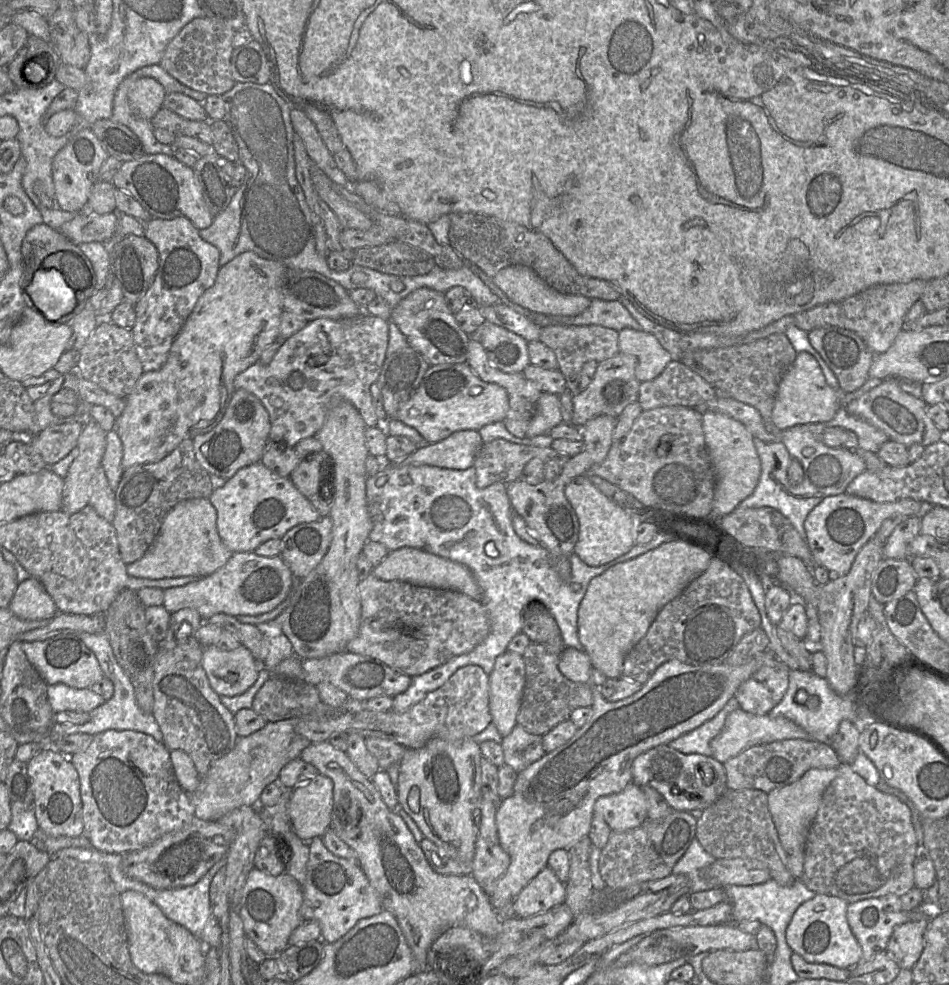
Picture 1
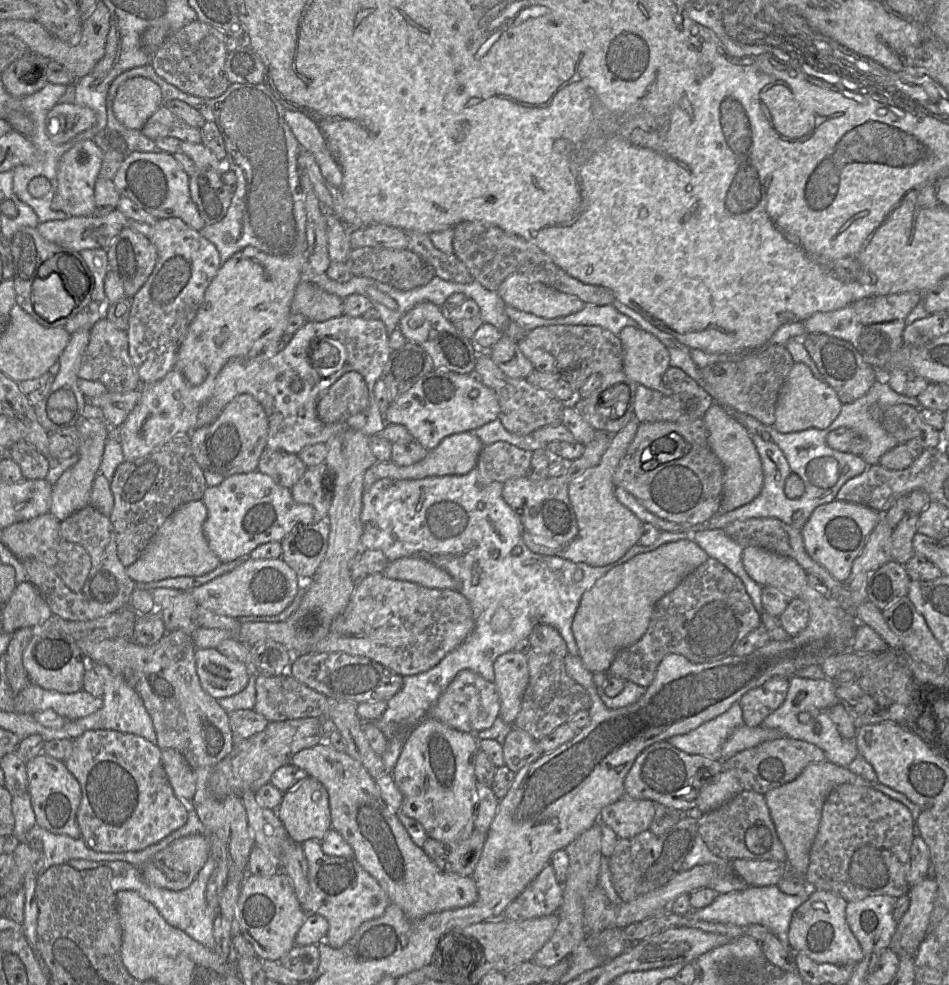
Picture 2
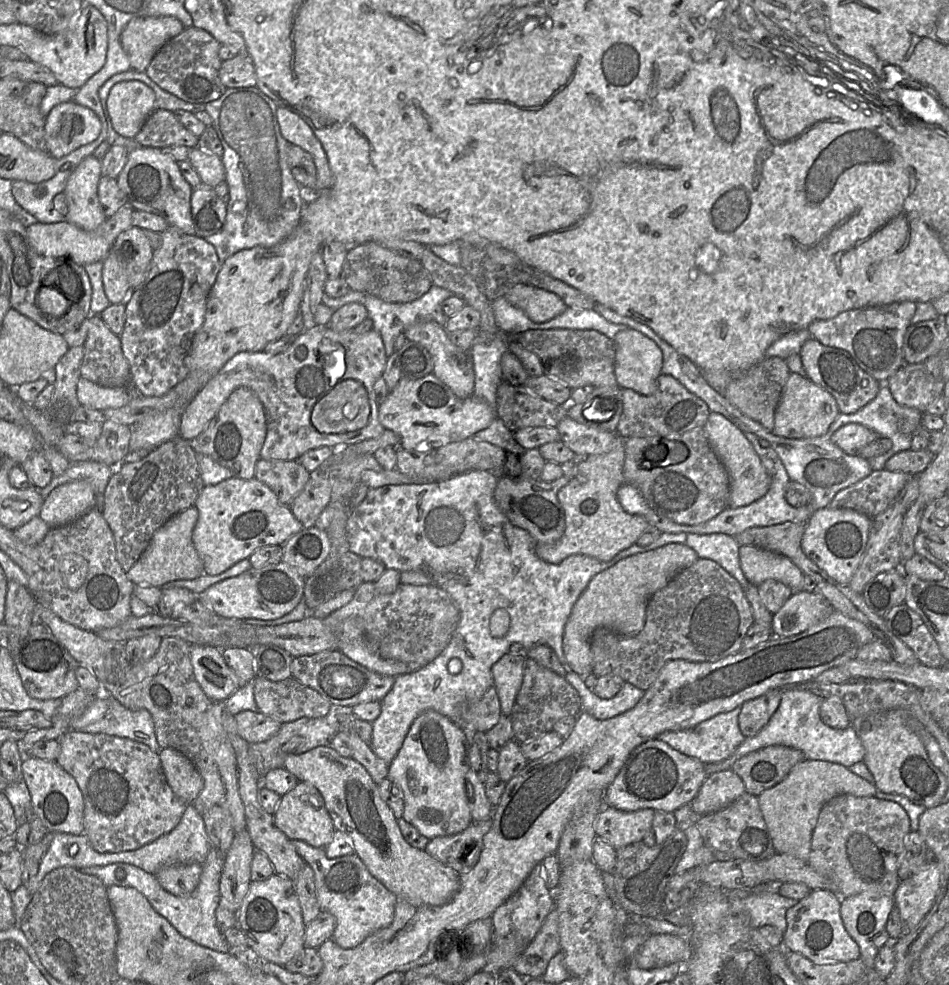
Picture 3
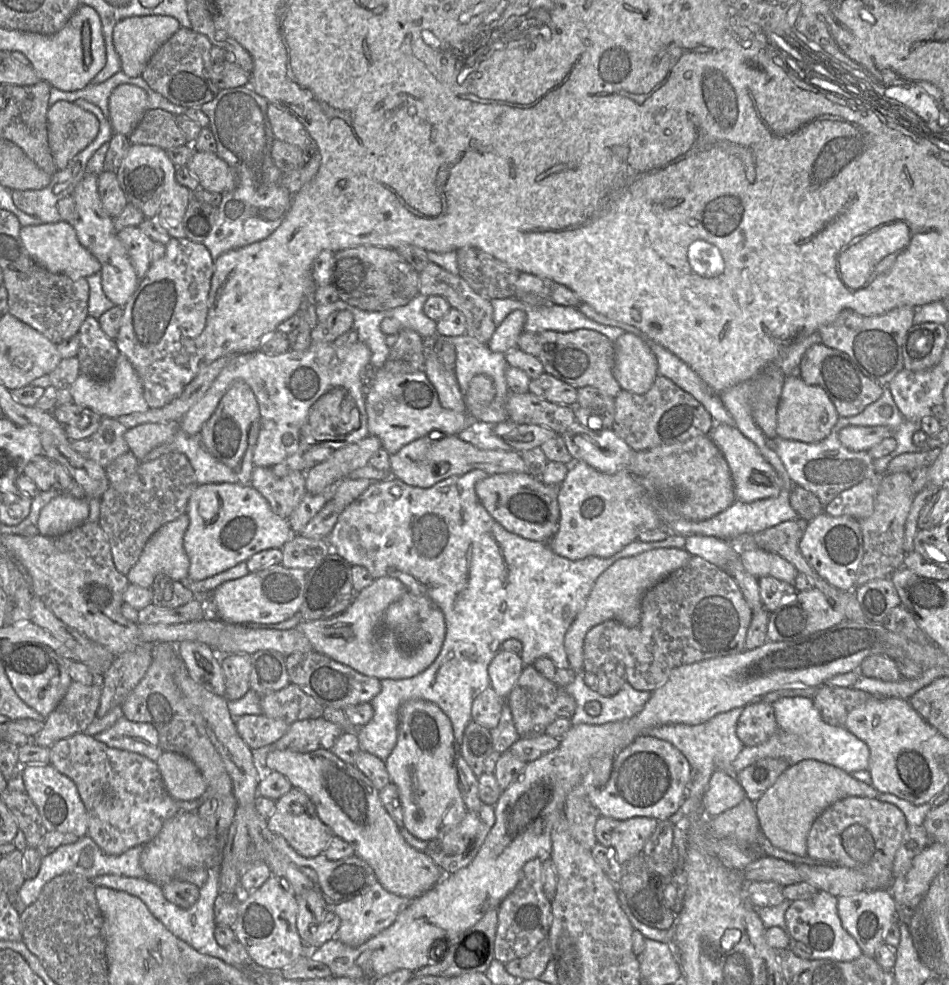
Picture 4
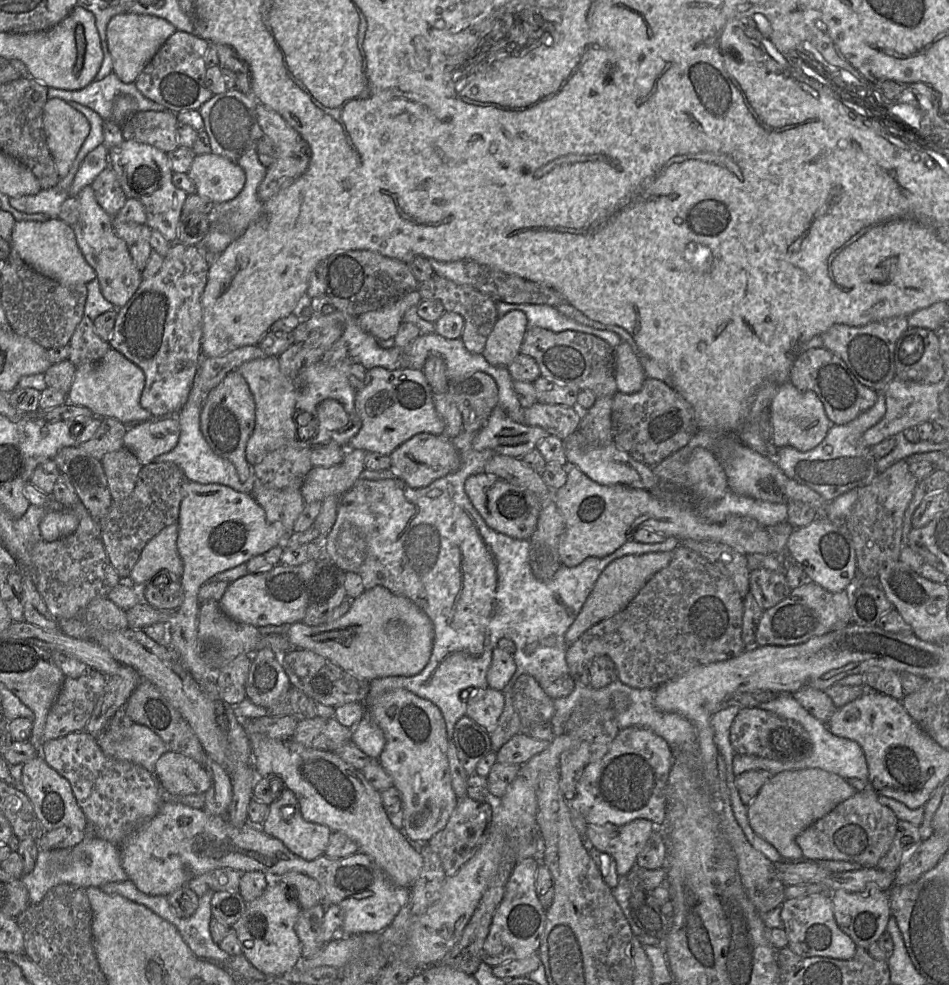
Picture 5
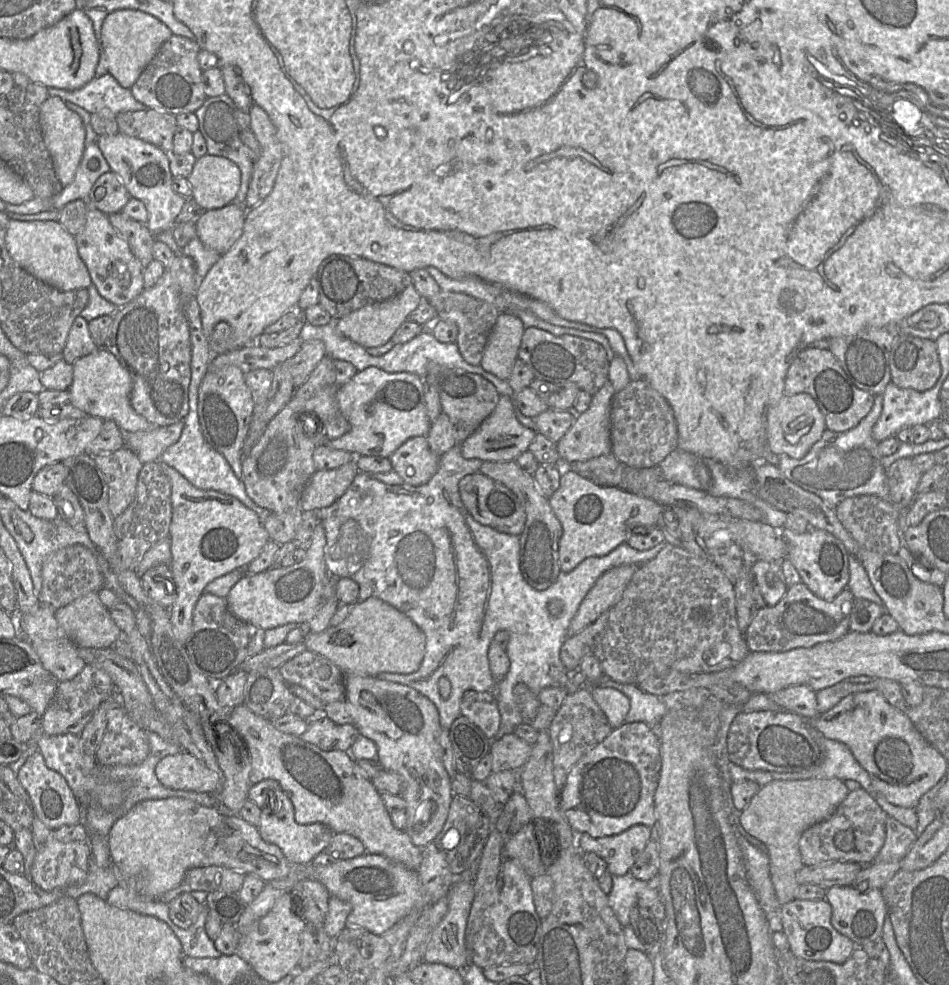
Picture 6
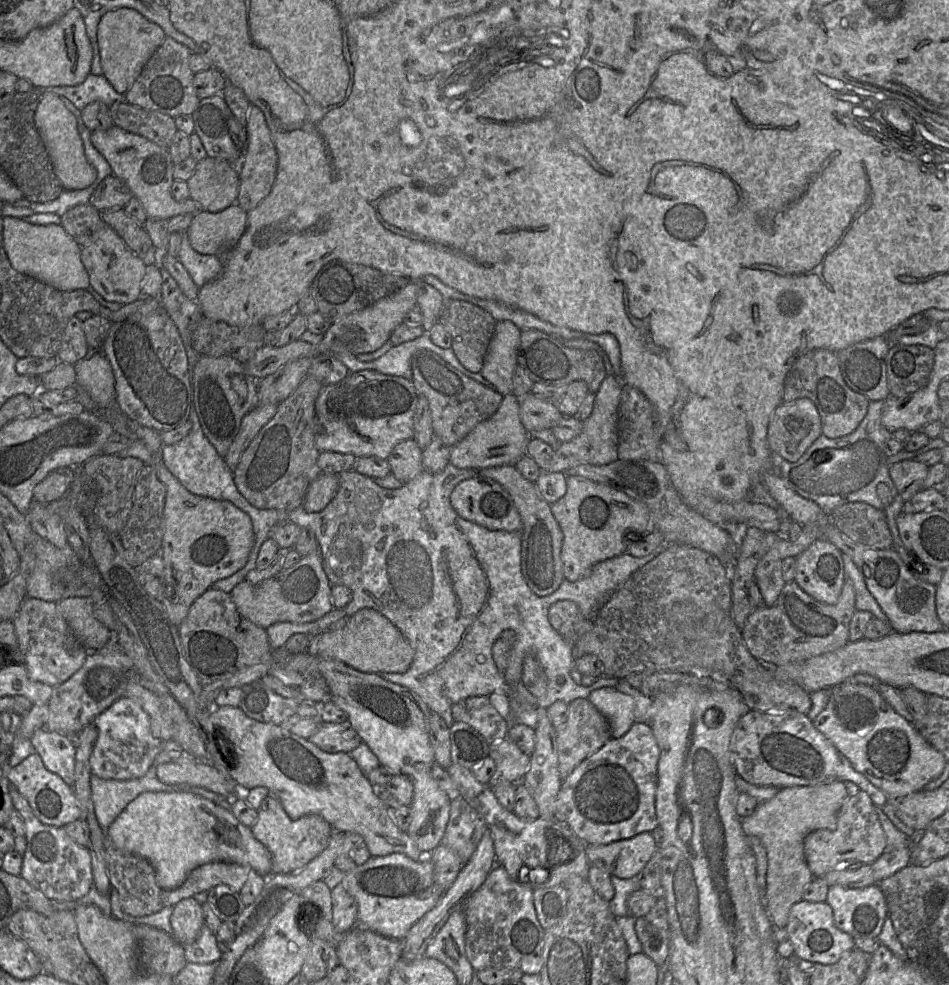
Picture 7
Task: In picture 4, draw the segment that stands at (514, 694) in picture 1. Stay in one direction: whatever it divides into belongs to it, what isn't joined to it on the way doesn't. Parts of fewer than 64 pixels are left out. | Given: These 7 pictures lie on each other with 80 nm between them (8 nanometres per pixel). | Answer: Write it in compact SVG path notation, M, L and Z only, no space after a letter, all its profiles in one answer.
M502 649L488 667L491 687L501 698L507 700L523 669L524 663L519 654Z

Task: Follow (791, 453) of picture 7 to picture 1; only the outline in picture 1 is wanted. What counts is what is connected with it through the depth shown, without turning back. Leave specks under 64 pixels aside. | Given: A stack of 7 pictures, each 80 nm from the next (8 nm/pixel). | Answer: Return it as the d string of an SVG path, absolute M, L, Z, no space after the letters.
M808 352L798 353L782 378L772 411L772 423L781 431L794 426L829 422L840 408L841 392L830 387L816 358Z

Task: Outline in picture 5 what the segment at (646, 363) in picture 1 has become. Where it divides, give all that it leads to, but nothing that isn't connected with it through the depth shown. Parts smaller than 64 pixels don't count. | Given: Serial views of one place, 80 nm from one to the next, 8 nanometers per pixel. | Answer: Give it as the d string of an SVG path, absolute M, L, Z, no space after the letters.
M622 340L613 349L613 359L617 391L624 394L633 394L640 391L647 377L640 358L632 346Z

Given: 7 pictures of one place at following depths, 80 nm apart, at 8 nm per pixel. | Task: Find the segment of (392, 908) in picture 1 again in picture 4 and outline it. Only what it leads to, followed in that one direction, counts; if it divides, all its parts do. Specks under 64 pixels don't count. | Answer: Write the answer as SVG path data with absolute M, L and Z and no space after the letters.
M325 749L309 753L272 750L266 755L264 762L267 770L281 773L290 781L292 788L301 790L310 798L318 817L330 828L333 836L345 840L353 847L355 855L372 867L378 881L387 891L408 901L414 900L431 890L443 878L441 868L425 852L415 850L405 841L399 827L383 807L379 791L355 765L343 762Z

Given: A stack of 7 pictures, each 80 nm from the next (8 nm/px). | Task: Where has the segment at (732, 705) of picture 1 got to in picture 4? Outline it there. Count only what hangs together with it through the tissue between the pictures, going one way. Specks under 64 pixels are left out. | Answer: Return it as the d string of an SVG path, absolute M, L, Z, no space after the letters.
M738 707L728 712L717 714L702 724L667 724L648 728L642 733L644 736L652 736L669 742L683 754L690 764L691 779L685 799L681 805L681 811L688 819L688 831L691 824L693 827L699 827L699 831L706 832L707 819L711 817L707 816L704 809L704 795L712 773L715 770L720 770L737 779L733 762L744 748L743 743L736 734L737 722L742 711L743 707Z

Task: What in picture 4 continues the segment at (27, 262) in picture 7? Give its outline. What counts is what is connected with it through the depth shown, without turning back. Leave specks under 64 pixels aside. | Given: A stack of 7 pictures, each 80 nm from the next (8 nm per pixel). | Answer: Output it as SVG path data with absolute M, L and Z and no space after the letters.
M66 221L22 226L20 238L29 255L49 272L64 274L72 280L87 278L101 270L99 261L79 242L72 225Z

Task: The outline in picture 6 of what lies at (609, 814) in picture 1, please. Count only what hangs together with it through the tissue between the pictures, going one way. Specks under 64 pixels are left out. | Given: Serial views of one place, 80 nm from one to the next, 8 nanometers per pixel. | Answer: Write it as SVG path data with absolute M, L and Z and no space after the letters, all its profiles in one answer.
M635 824L621 833L604 837L580 834L577 845L584 854L591 852L602 858L612 876L623 876L630 872L650 838L650 827Z

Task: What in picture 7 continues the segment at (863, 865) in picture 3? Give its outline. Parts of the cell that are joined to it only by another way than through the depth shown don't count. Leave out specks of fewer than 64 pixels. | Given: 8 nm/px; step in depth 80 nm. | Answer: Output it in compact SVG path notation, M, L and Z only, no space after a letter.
M859 790L853 796L848 795L841 805L836 817L835 830L817 829L805 836L804 856L814 877L822 877L846 863L871 864L884 853L886 838L875 807L869 795Z

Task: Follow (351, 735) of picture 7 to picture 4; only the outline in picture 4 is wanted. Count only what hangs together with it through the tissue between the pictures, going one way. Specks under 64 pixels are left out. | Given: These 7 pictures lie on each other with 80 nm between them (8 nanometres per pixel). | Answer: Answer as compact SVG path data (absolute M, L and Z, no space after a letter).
M324 718L297 721L289 725L286 734L274 744L253 751L257 759L265 759L272 750L309 753L318 749L330 750L343 730Z

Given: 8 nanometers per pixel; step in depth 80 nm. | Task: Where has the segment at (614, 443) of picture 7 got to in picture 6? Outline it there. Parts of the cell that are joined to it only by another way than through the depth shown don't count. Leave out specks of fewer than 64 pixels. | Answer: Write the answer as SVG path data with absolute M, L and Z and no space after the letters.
M608 380L603 387L593 395L589 408L583 413L576 415L575 421L569 431L557 442L557 450L563 468L574 462L587 461L612 452L610 412L614 395L615 390L612 383Z

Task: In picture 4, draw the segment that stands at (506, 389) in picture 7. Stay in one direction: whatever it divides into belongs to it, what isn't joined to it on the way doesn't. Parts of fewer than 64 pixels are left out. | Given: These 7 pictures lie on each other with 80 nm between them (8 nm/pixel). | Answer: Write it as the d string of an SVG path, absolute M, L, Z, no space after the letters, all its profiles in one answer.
M521 310L511 312L503 322L496 327L494 334L487 343L492 352L505 354L518 345L520 335L523 333L523 326L526 321L526 313Z

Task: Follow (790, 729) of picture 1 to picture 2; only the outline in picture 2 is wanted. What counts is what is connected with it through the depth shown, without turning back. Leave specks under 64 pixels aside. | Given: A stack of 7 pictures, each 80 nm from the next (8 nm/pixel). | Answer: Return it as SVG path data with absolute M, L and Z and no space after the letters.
M742 725L731 734L722 746L721 761L764 742L783 737L782 732L778 729L765 728L761 725L758 727Z

